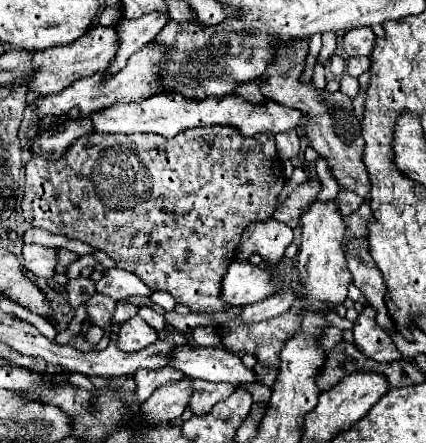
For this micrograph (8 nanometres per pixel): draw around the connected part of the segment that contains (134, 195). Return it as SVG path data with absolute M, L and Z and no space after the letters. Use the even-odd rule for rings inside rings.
M207 126L207 128L193 128L177 134L175 138L163 138L157 134L89 134L79 138L63 158L55 162L47 162L43 158L31 156L31 160L25 166L25 192L21 200L23 216L25 220L35 226L43 228L51 234L63 234L67 238L81 240L95 250L103 250L109 254L119 268L133 272L135 276L141 278L151 290L165 290L169 292L177 302L185 304L191 312L219 312L227 310L225 302L221 302L221 274L225 274L225 266L233 262L233 250L237 248L237 242L241 238L241 232L251 224L251 222L261 222L273 216L275 212L275 202L277 196L281 194L285 184L281 162L275 150L275 140L273 134L255 134L253 138L241 136L233 128L223 128L223 126Z

